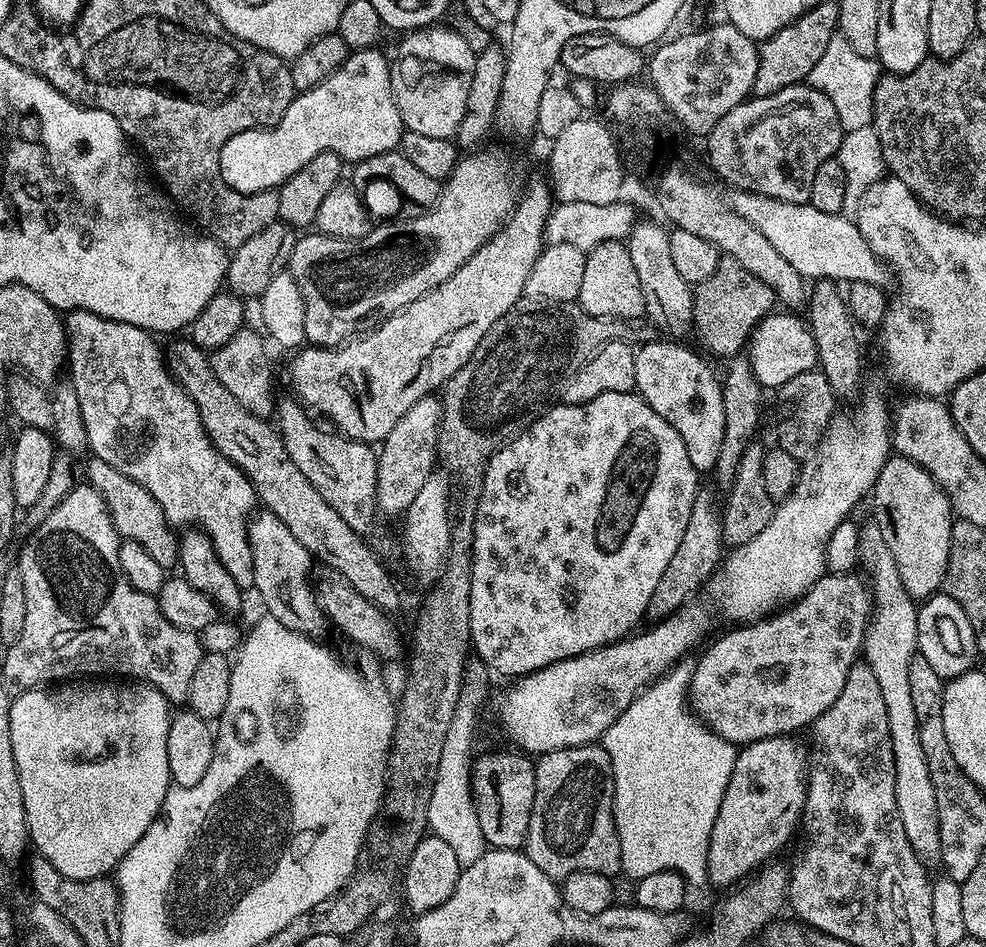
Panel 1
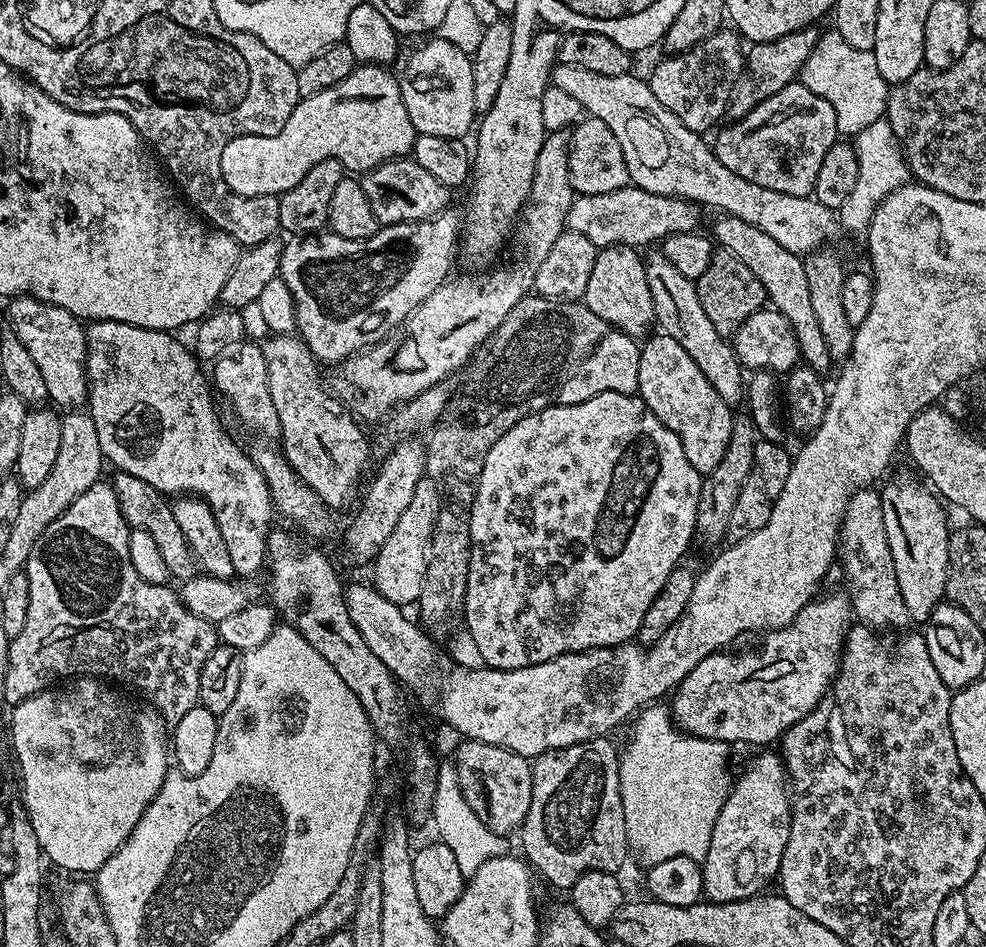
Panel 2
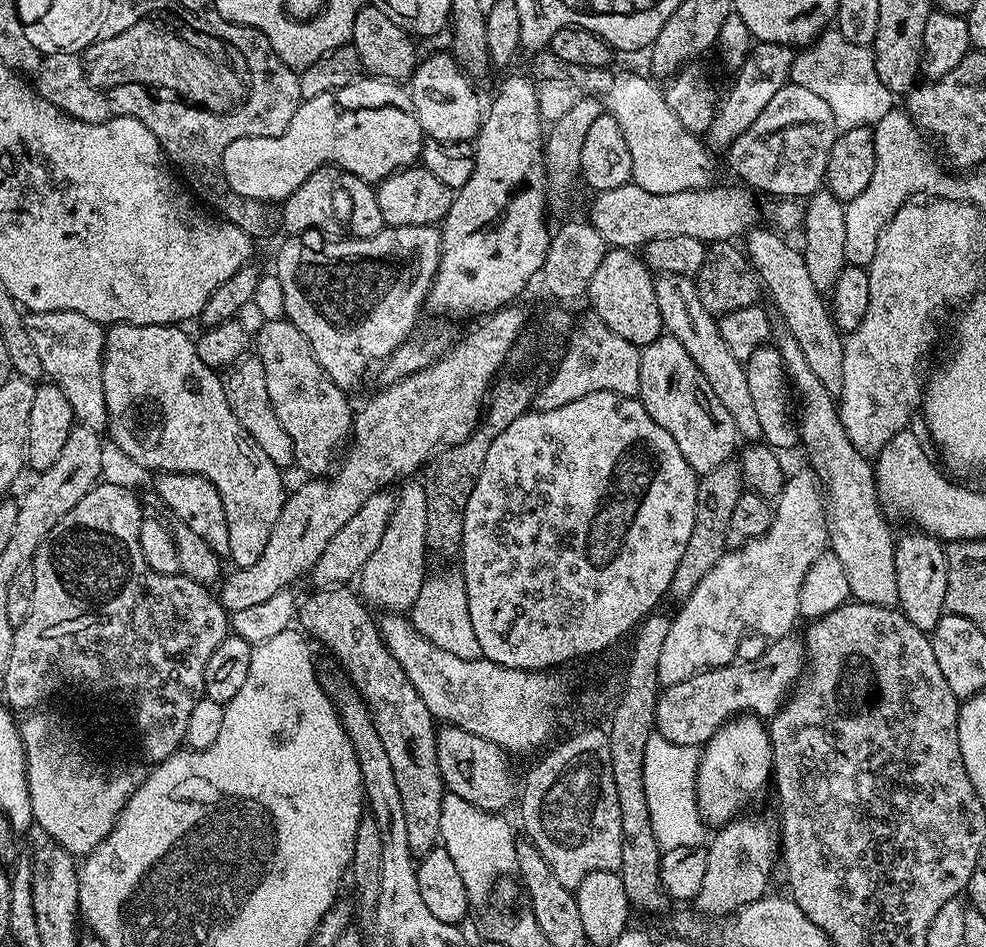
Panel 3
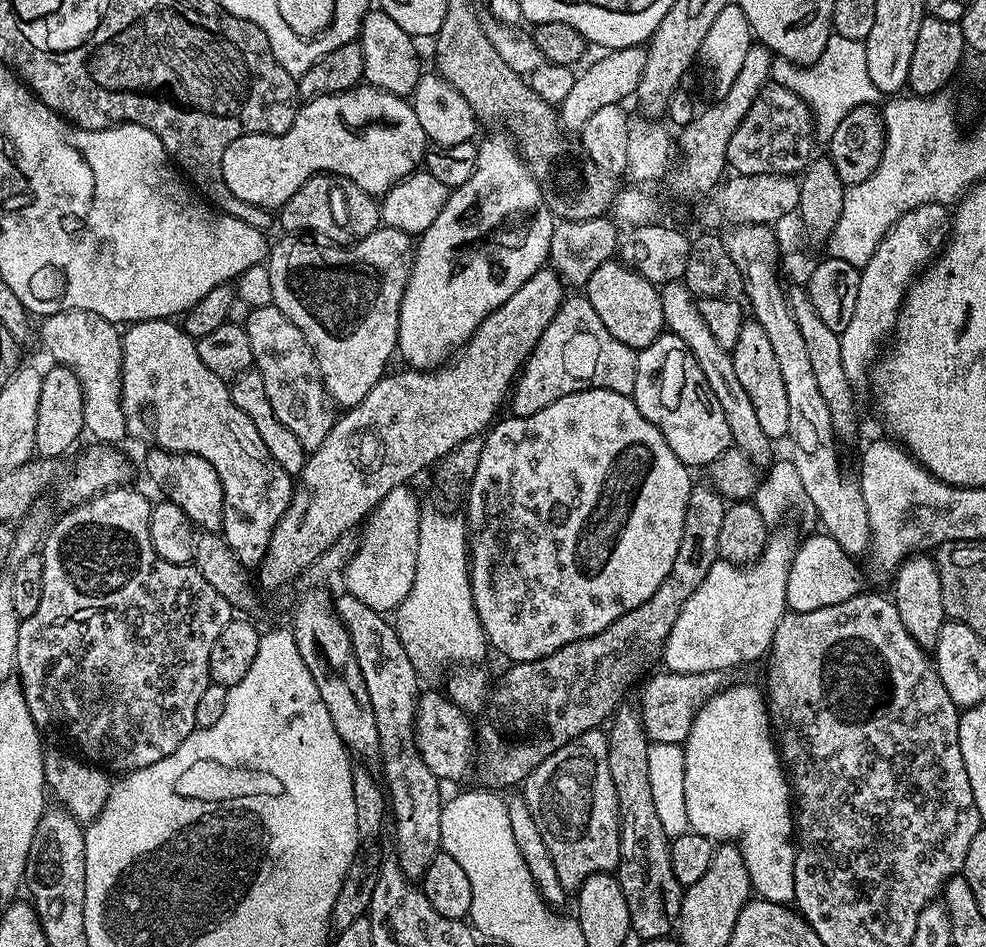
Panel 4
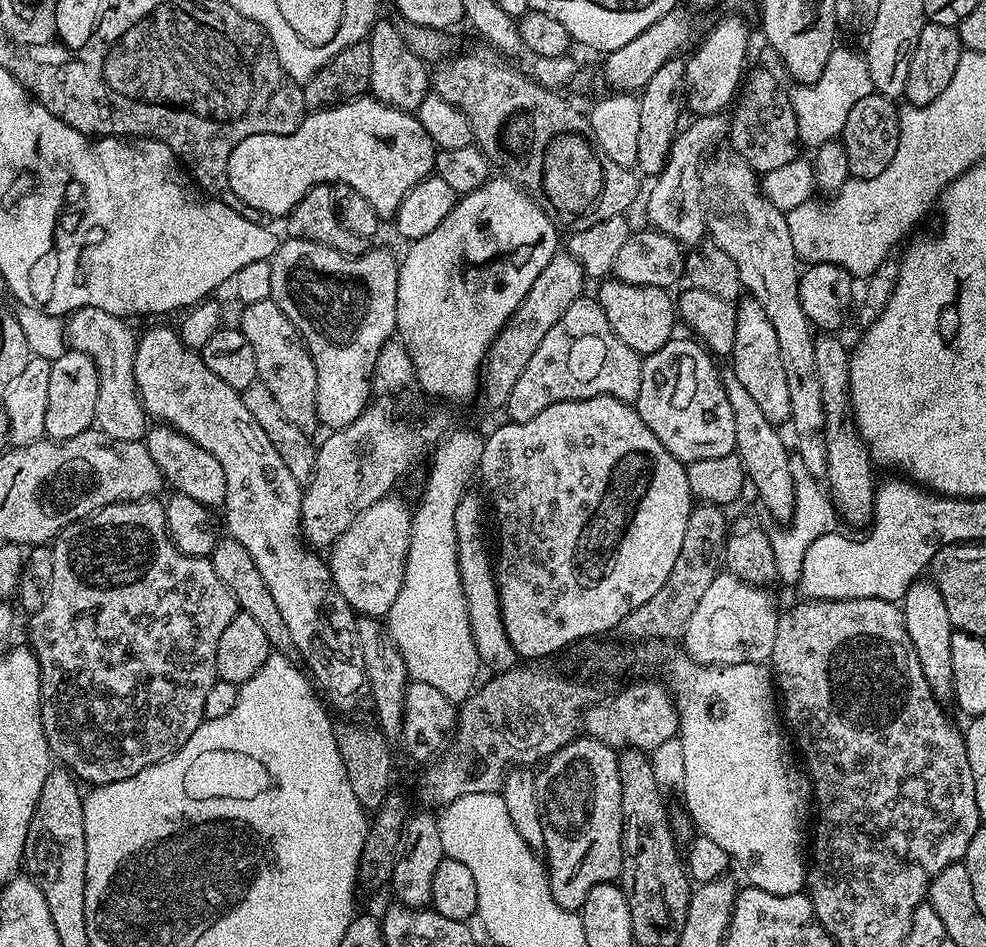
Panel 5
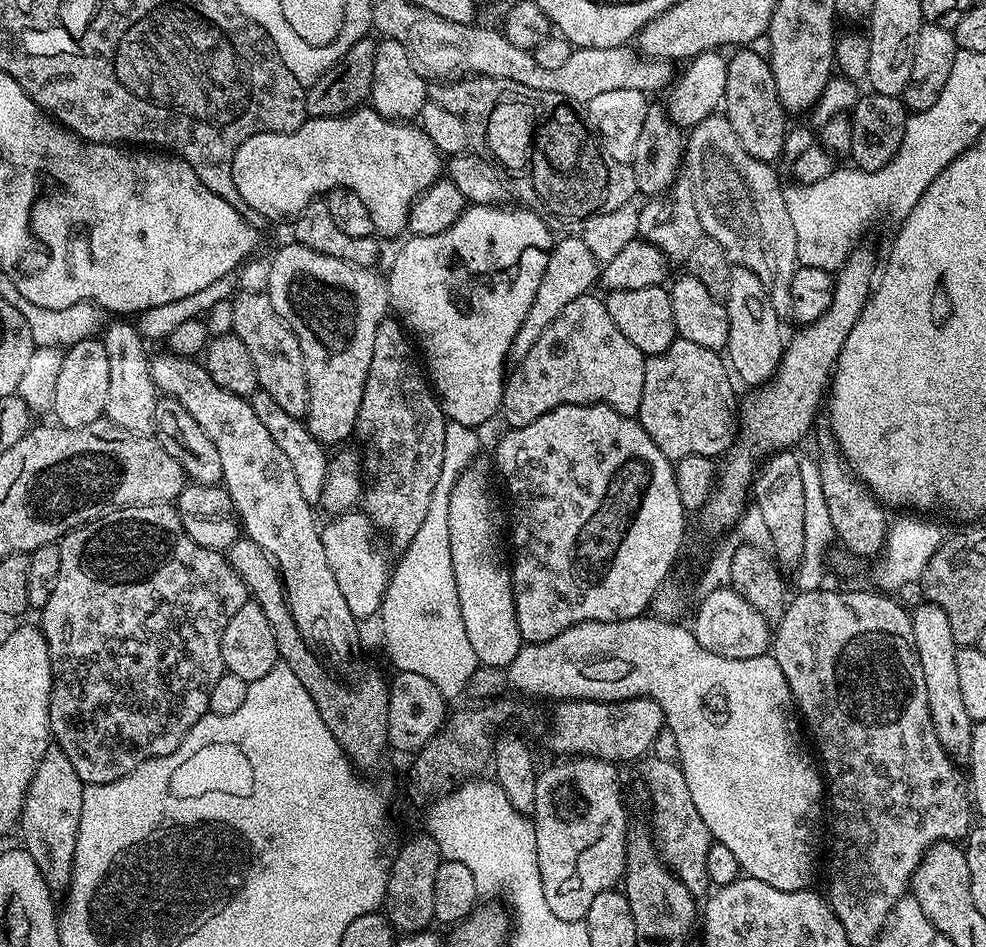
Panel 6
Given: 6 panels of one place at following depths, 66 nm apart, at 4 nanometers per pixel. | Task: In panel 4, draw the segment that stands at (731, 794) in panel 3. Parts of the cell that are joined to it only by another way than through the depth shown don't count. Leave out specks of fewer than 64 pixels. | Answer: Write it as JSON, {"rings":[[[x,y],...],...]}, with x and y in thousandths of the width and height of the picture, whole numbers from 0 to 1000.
{"rings":[[[746,722],[743,727],[727,730],[726,734],[713,743],[710,753],[704,758],[704,767],[698,780],[692,787],[694,791],[694,808],[696,809],[696,862],[701,878],[723,889],[745,889],[755,907],[761,927],[763,928],[763,941],[770,949],[780,950],[786,955],[802,956],[807,949],[805,944],[805,906],[807,905],[807,892],[805,890],[805,842],[803,829],[797,818],[797,812],[791,801],[791,791],[787,785],[783,758],[777,742],[777,735],[763,722]]]}

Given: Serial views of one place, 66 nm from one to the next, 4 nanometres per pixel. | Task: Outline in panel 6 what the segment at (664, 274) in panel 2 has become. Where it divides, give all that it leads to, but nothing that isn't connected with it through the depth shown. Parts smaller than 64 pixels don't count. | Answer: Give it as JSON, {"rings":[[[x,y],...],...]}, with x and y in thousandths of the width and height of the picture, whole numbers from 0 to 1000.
{"rings":[[[803,475],[782,478],[770,491],[762,518],[766,536],[773,542],[773,547],[777,547],[782,586],[791,598],[796,598],[795,596],[807,598],[814,589],[816,520],[813,518],[810,486],[811,482]]]}

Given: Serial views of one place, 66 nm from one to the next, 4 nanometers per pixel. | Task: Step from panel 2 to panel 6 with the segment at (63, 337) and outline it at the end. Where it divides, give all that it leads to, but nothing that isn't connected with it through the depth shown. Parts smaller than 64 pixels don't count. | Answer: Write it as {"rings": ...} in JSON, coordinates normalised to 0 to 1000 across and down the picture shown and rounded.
{"rings":[[[137,341],[114,342],[104,347],[103,358],[108,365],[108,378],[112,378],[112,412],[108,412],[108,433],[105,439],[115,444],[120,451],[141,460],[154,460],[158,456],[158,424],[160,415],[158,404],[154,402],[154,386],[152,372],[149,372],[148,361],[138,352]]]}

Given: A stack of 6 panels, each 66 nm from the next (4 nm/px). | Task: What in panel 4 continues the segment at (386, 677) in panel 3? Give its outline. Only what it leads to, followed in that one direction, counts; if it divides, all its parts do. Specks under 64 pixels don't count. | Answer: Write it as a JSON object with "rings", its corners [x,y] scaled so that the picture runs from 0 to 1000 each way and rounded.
{"rings":[[[352,627],[340,630],[342,650],[355,669],[359,691],[363,695],[363,707],[367,707],[367,720],[375,732],[375,746],[379,746],[379,762],[383,762],[385,807],[389,811],[388,827],[396,846],[396,857],[402,861],[402,900],[408,923],[419,931],[429,930],[436,910],[448,899],[448,857],[446,845],[447,825],[428,805],[428,796],[422,787],[422,742],[426,740],[427,711],[418,702],[401,662],[394,659],[386,647],[371,636]]]}

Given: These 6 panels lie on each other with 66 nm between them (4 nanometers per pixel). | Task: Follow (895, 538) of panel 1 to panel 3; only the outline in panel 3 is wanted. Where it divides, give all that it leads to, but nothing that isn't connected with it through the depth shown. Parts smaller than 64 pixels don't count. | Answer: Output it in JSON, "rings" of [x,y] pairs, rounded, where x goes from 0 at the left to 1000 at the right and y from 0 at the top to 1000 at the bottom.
{"rings":[[[922,560],[909,570],[909,614],[911,615],[911,645],[931,665],[944,669],[959,643],[959,579],[947,566],[932,560]]]}

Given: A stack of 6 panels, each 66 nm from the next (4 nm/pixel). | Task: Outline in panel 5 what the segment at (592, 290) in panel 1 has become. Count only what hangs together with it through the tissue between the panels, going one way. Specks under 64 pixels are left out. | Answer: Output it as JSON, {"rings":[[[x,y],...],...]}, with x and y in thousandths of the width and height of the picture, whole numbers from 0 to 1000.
{"rings":[[[613,294],[608,297],[609,305],[602,308],[603,316],[609,318],[619,340],[619,348],[639,365],[639,370],[649,373],[650,377],[658,376],[663,370],[671,370],[677,359],[683,358],[682,351],[688,346],[686,322],[680,313],[678,305],[667,302],[643,302],[624,294]]]}

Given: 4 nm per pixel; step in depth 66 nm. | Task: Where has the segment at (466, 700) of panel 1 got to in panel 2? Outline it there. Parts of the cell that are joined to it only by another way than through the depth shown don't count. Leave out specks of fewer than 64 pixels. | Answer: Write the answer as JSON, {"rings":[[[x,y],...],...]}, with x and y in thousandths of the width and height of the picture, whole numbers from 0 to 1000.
{"rings":[[[447,804],[443,808],[442,832],[440,851],[438,852],[438,872],[444,876],[445,888],[459,899],[469,923],[474,927],[482,923],[493,908],[509,904],[514,901],[514,886],[501,881],[500,878],[489,868],[477,849],[473,847],[468,836],[467,827],[463,824],[462,808],[459,804]]]}

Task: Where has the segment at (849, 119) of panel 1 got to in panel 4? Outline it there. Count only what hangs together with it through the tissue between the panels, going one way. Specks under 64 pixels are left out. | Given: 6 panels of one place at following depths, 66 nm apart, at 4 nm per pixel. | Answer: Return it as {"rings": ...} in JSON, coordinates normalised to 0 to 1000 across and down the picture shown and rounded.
{"rings":[[[847,36],[841,38],[838,53],[826,68],[808,69],[791,60],[784,60],[782,80],[784,88],[809,99],[818,109],[825,121],[827,145],[834,150],[845,144],[851,130],[864,116],[872,111],[889,109],[894,102],[894,97],[882,83],[875,43]]]}

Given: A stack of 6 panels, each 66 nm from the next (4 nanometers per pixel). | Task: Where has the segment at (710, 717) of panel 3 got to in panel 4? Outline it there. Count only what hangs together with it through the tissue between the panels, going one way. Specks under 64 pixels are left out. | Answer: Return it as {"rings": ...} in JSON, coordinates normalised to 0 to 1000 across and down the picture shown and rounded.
{"rings":[[[669,707],[664,711],[665,715],[653,727],[653,732],[647,738],[649,757],[653,760],[653,770],[658,782],[665,788],[690,788],[698,780],[704,758],[710,753],[710,748],[721,735],[726,734],[728,723],[725,722],[723,711],[720,710],[680,710]]]}

